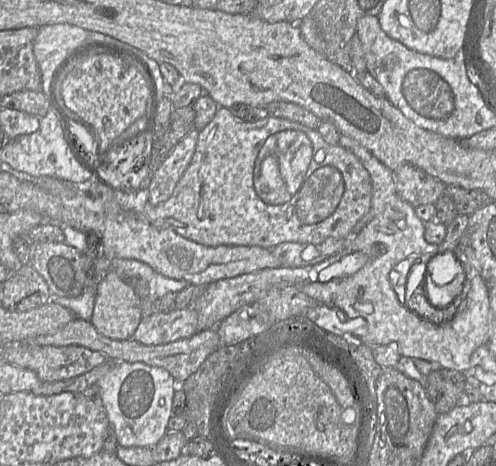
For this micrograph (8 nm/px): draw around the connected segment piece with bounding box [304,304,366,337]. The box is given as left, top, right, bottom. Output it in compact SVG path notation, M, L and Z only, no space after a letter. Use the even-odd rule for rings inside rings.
M323 304L308 309L304 315L327 332L338 336L349 334L358 337L355 335L357 330L366 326L364 319L349 318L342 310Z

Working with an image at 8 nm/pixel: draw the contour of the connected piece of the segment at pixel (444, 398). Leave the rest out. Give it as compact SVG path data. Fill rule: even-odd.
M438 368L425 376L424 389L437 413L441 414L459 405L466 385L463 372Z

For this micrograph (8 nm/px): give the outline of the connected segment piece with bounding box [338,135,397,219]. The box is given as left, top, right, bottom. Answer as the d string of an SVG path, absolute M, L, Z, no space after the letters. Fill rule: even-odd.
M341 135L338 144L355 154L369 172L372 182L371 219L383 211L387 198L397 193L394 172L353 138Z

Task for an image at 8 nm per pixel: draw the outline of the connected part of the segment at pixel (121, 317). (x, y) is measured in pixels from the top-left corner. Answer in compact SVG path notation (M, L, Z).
M108 272L96 286L90 322L104 336L126 340L132 339L142 317L141 300L133 287L116 272Z

